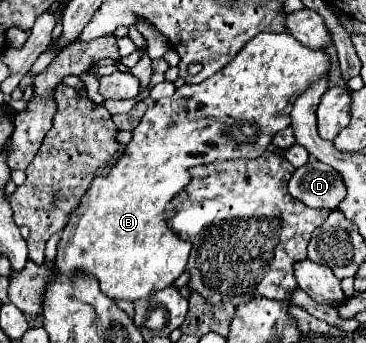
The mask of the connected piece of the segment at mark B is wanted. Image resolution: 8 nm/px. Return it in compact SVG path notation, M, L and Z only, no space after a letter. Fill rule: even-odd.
M265 32L247 42L239 54L211 78L201 84L183 84L171 98L157 100L133 130L133 138L125 146L121 158L111 166L107 176L97 176L91 182L77 212L71 214L57 246L55 270L71 274L81 268L93 274L101 284L101 292L113 300L135 302L171 286L185 270L191 242L183 240L167 226L165 206L191 182L189 168L215 160L259 158L271 144L273 136L291 124L291 108L297 94L303 94L305 88L327 76L329 68L331 60L323 48L307 48L285 32Z

